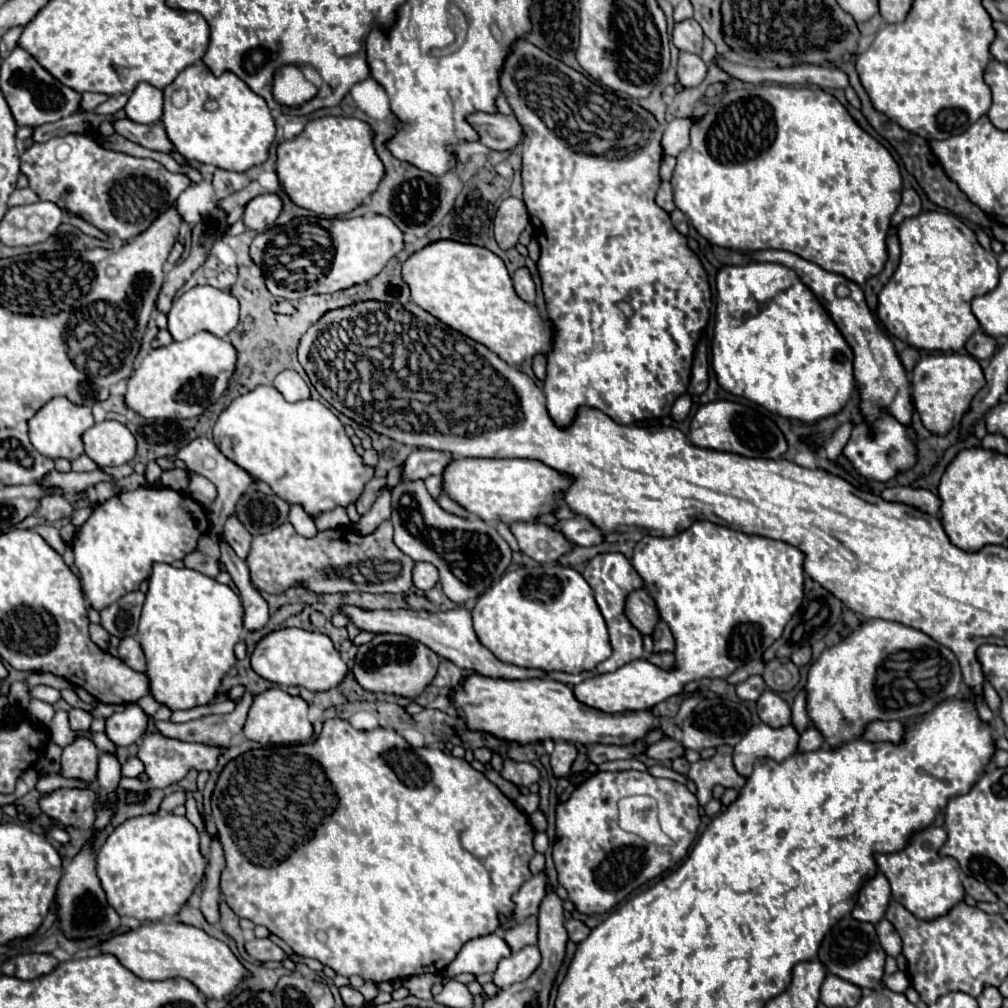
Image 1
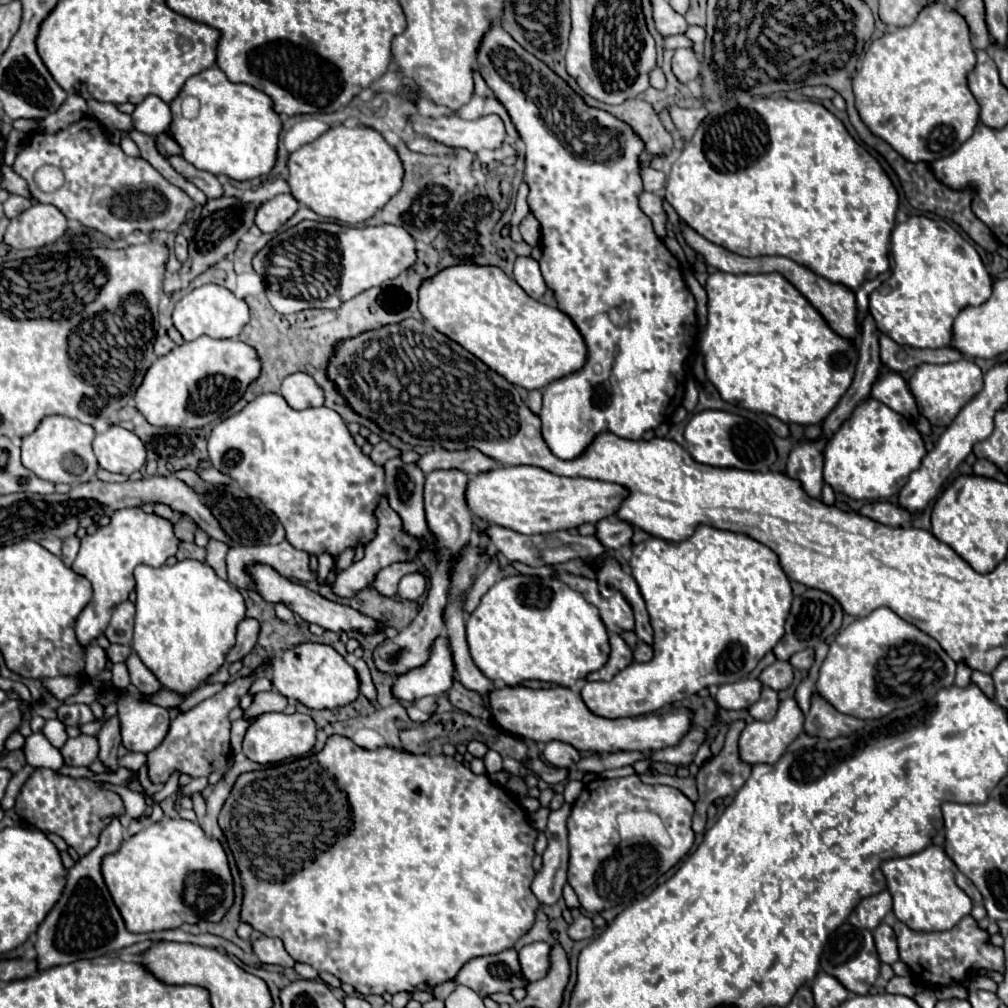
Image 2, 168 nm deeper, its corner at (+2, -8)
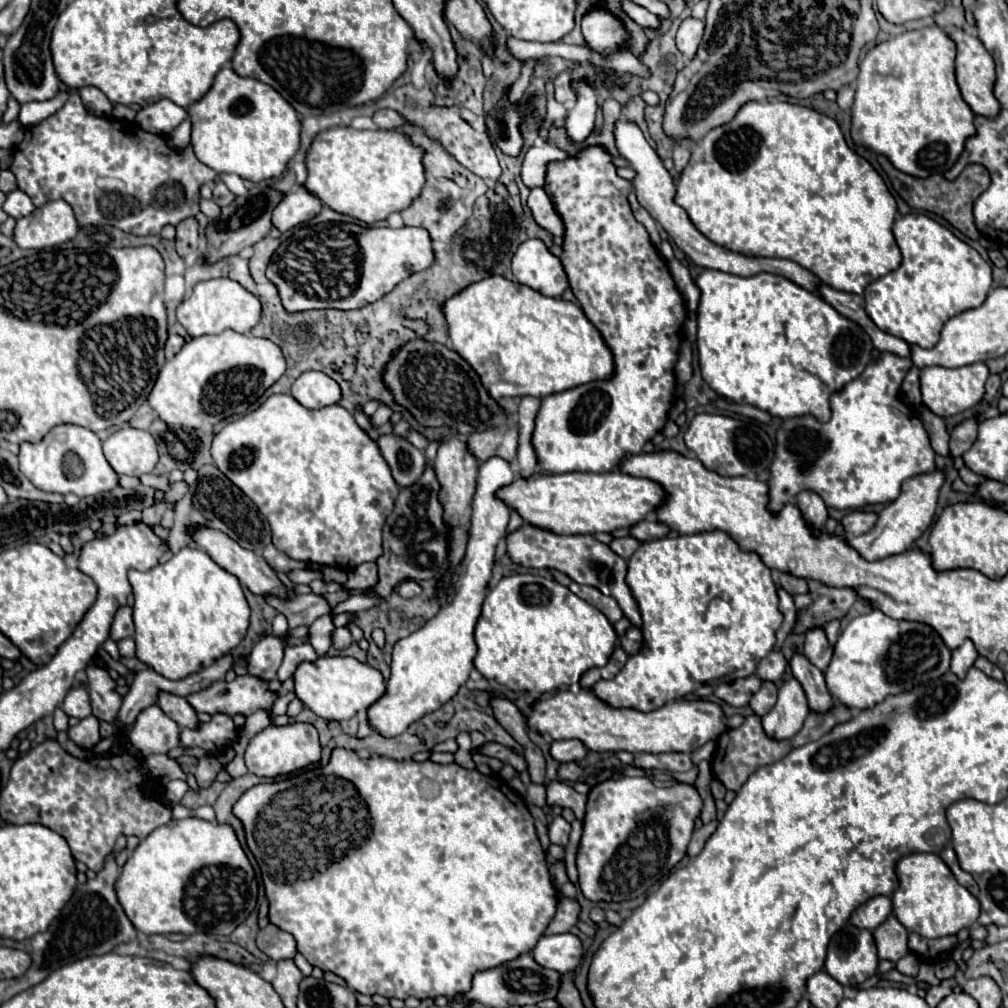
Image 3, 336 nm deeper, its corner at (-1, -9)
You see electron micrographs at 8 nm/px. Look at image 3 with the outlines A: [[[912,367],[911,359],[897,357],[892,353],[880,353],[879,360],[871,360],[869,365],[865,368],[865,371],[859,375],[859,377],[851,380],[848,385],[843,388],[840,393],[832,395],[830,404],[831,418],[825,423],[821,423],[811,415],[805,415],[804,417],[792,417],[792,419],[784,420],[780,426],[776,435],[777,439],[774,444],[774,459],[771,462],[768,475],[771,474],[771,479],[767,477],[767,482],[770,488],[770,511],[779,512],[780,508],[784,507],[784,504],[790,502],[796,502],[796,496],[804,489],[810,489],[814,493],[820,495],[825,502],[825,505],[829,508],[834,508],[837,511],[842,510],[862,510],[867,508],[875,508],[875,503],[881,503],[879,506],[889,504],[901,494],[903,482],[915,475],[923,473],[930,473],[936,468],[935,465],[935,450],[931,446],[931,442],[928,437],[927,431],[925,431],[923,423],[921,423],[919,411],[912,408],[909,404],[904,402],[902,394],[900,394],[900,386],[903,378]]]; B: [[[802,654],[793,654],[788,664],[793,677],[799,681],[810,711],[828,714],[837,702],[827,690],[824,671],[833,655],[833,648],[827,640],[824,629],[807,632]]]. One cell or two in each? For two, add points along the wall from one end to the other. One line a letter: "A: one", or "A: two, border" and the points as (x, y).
A: one
B: two, border (801, 654), (812, 663), (823, 672)

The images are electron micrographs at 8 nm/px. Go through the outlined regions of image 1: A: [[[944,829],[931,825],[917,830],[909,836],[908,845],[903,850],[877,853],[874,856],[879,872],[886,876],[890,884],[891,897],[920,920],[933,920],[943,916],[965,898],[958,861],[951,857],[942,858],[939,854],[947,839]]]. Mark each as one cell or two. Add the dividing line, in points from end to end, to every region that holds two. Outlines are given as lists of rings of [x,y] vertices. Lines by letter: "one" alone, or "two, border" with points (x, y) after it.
A: one

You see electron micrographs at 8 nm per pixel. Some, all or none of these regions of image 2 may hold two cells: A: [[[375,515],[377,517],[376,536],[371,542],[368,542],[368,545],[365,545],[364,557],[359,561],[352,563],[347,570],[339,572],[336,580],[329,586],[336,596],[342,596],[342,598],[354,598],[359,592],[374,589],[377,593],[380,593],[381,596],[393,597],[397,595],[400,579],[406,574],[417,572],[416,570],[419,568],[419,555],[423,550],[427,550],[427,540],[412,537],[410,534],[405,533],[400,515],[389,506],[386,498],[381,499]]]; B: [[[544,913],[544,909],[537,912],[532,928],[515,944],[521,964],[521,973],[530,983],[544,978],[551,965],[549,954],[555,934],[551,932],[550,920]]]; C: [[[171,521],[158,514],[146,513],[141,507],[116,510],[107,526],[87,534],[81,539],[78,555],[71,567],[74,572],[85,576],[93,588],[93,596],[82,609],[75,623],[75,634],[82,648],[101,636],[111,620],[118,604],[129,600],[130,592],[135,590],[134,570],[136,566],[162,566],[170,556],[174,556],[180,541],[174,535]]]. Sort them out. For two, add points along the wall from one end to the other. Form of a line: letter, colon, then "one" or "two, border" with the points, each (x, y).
A: two, border (417, 562), (395, 561), (382, 567), (372, 580), (371, 588)
B: two, border (552, 942), (532, 941), (518, 951)
C: one

